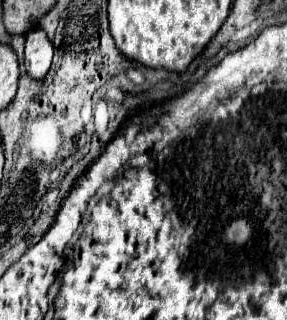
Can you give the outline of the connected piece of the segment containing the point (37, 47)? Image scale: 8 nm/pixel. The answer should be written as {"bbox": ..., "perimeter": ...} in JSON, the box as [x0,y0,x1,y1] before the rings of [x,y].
{"bbox":[24,28,54,78],"perimeter":[[[34,28],[26,34],[26,52],[24,52],[24,68],[30,78],[44,78],[50,64],[52,64],[52,52],[54,46],[48,40],[46,32],[40,28]]]}

